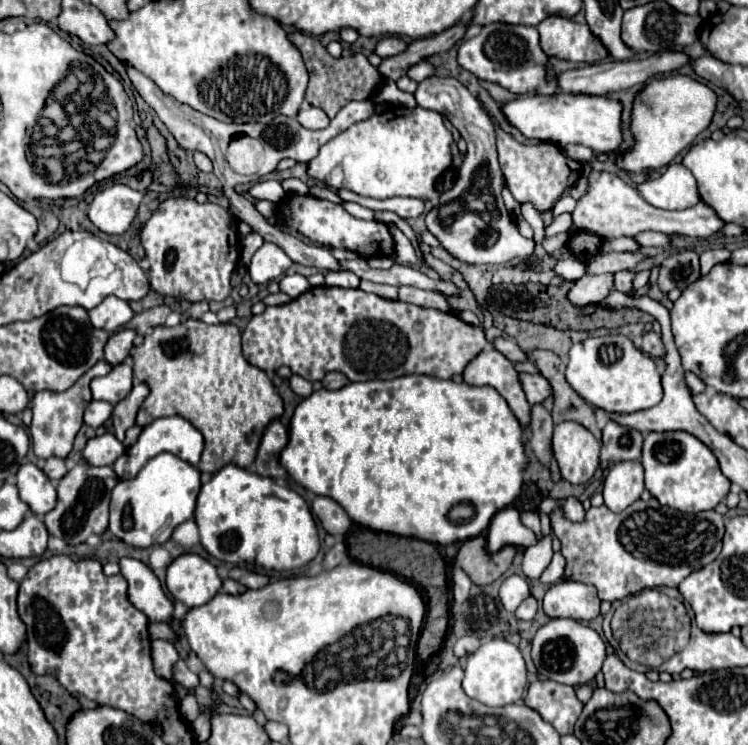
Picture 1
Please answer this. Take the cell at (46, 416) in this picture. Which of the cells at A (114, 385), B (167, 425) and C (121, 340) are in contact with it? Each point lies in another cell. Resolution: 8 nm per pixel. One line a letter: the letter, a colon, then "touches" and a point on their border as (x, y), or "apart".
A: touches (92, 380)
B: apart
C: touches (108, 362)

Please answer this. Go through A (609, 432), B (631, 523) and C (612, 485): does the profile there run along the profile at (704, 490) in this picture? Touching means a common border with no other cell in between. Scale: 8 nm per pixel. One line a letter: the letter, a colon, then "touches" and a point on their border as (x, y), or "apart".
A: touches (641, 447)
B: touches (679, 509)
C: touches (644, 473)

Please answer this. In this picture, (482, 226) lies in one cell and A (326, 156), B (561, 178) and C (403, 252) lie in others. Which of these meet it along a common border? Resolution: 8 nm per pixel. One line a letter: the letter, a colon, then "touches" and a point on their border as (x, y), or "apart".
A: touches (430, 109)
B: touches (497, 158)
C: apart

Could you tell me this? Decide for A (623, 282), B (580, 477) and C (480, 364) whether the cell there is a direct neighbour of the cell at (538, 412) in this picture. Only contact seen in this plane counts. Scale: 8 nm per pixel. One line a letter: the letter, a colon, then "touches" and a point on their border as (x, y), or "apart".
A: apart
B: touches (551, 442)
C: touches (530, 418)

